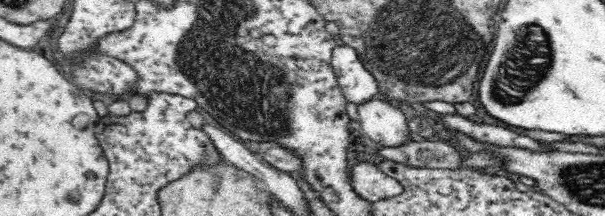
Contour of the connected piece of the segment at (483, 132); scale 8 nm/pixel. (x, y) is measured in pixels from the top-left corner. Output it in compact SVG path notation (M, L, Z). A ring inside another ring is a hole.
M442 116L442 122L450 124L452 128L458 128L462 132L468 132L480 140L486 140L486 142L494 142L494 144L502 144L502 146L524 146L524 148L534 148L534 152L548 152L550 148L548 146L542 146L540 142L536 140L530 140L530 138L524 138L524 136L518 136L506 128L500 128L500 126L476 126L464 118L456 118L456 116Z

